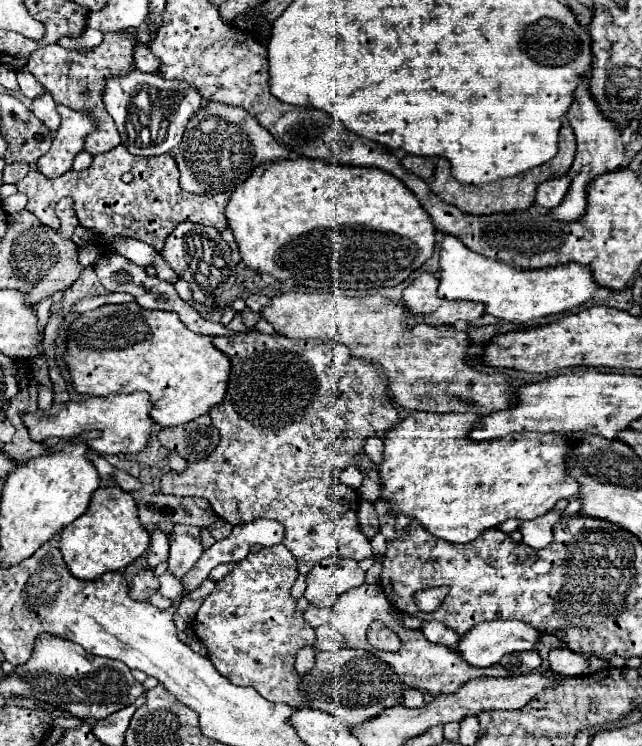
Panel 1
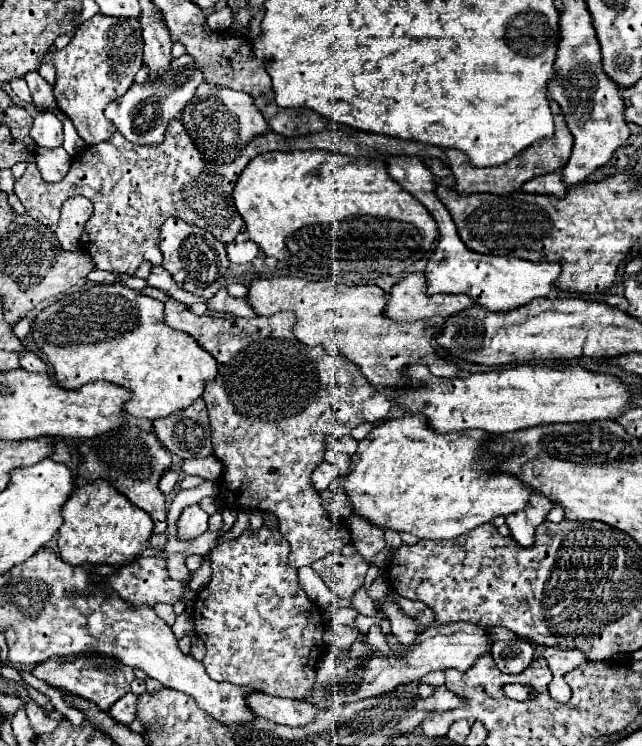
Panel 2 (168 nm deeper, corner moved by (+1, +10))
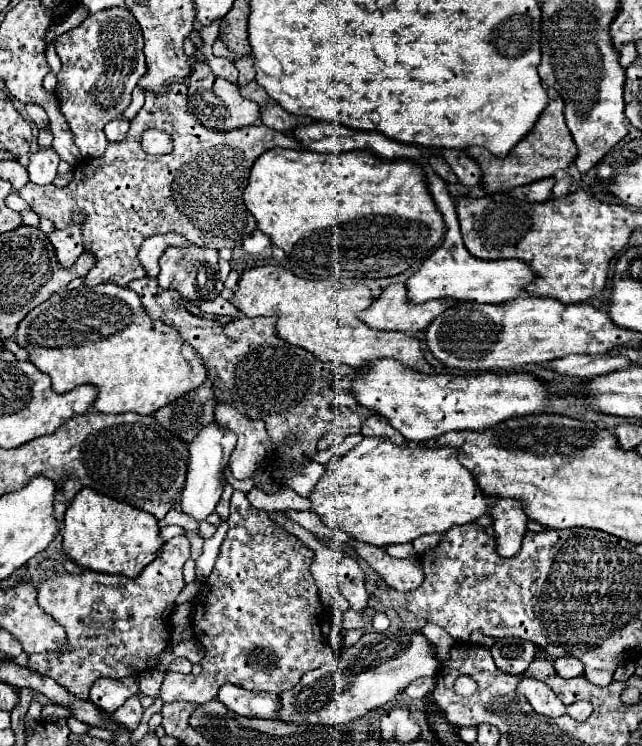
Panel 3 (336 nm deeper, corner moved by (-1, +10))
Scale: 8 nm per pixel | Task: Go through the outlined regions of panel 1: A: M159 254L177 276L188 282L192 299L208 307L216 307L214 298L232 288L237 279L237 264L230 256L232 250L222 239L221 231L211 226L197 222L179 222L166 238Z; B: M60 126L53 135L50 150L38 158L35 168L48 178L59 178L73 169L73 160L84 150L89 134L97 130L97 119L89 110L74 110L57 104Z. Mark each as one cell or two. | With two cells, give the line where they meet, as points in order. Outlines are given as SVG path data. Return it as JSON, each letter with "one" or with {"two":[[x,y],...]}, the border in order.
{"A":"one","B":"one"}

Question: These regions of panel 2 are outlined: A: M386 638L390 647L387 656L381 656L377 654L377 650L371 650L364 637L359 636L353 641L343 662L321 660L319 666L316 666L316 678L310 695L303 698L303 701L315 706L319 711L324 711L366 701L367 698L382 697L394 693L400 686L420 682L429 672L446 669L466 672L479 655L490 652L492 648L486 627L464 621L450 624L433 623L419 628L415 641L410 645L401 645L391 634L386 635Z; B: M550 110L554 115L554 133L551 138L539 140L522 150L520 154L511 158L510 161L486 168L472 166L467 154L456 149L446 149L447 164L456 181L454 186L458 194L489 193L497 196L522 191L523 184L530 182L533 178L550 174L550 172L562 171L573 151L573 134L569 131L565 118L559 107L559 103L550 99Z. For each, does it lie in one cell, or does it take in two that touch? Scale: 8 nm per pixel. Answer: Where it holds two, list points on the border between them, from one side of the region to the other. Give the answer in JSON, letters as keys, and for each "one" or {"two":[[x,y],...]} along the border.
{"A":"one","B":"one"}

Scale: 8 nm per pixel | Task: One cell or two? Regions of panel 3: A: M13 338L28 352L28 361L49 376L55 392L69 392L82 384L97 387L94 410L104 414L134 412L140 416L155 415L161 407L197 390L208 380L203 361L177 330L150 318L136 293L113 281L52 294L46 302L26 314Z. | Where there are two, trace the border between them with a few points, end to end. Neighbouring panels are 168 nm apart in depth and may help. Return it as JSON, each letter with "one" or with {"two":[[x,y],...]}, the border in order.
{"A":"one"}

